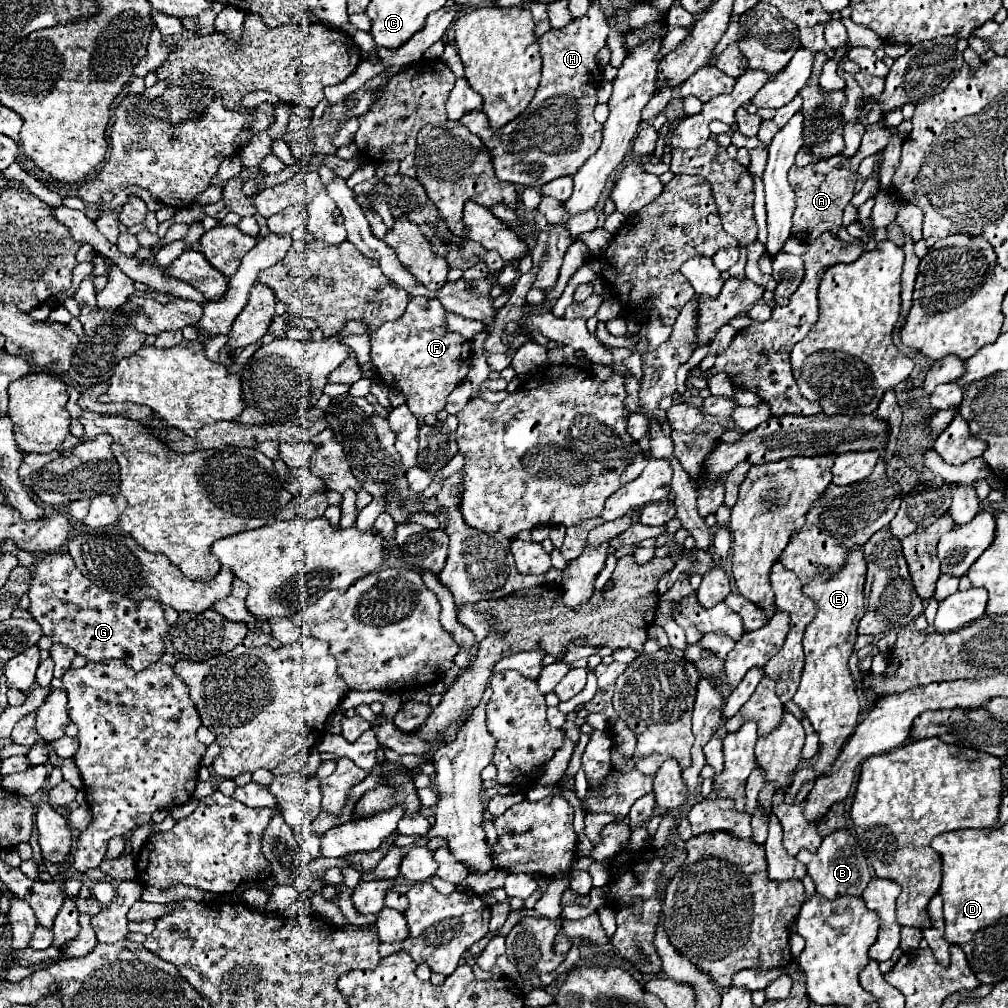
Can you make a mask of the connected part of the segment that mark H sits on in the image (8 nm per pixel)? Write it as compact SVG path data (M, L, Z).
M590 3L584 17L572 19L568 27L560 31L550 29L538 39L542 79L524 113L496 133L490 131L482 111L462 115L460 123L478 135L490 151L492 165L500 181L540 189L552 179L574 175L578 167L582 167L582 163L598 151L602 141L602 125L594 119L592 111L596 107L596 89L602 75L596 63L596 53L606 45L608 31L608 19L600 3Z

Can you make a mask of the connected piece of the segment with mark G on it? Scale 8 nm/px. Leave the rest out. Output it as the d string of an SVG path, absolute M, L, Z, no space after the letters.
M44 555L44 559L32 571L32 585L28 595L30 595L28 611L40 623L44 635L48 635L52 643L62 643L72 647L88 663L104 663L108 659L120 659L138 671L156 663L164 653L164 637L170 625L164 619L162 605L156 603L154 599L144 599L142 603L128 601L122 595L96 587L76 569L70 555Z

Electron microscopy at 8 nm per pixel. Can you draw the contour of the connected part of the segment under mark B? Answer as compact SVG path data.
M836 829L834 833L830 833L822 839L822 845L816 849L816 853L800 851L796 855L806 865L808 875L812 877L816 891L822 897L834 899L836 895L856 895L856 897L862 895L872 871L868 867L868 861L864 857L862 849L852 849L854 843L856 843L856 839L846 829Z

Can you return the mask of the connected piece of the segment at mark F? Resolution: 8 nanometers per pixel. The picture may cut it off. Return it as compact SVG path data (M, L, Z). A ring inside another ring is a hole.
M414 297L404 315L380 325L370 335L370 359L376 377L390 389L406 395L406 405L418 419L438 415L446 407L446 397L466 379L470 369L470 343L446 327L446 311L438 299Z

